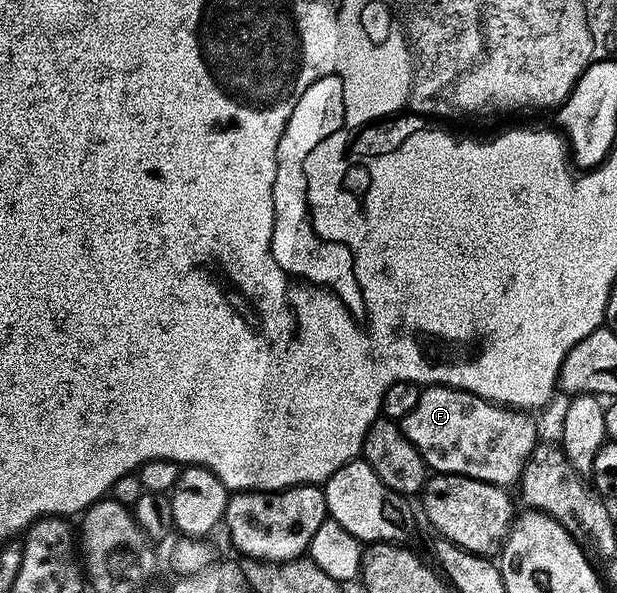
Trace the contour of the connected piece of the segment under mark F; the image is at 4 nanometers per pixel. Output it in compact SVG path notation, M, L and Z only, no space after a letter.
M446 385L423 388L420 403L416 403L412 415L405 417L400 426L403 435L416 447L435 474L451 473L462 477L462 389L450 389Z

